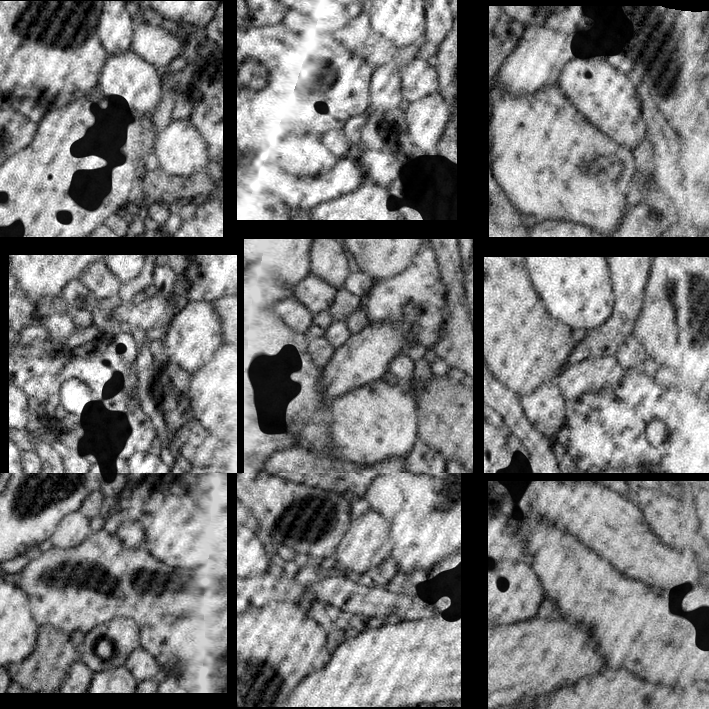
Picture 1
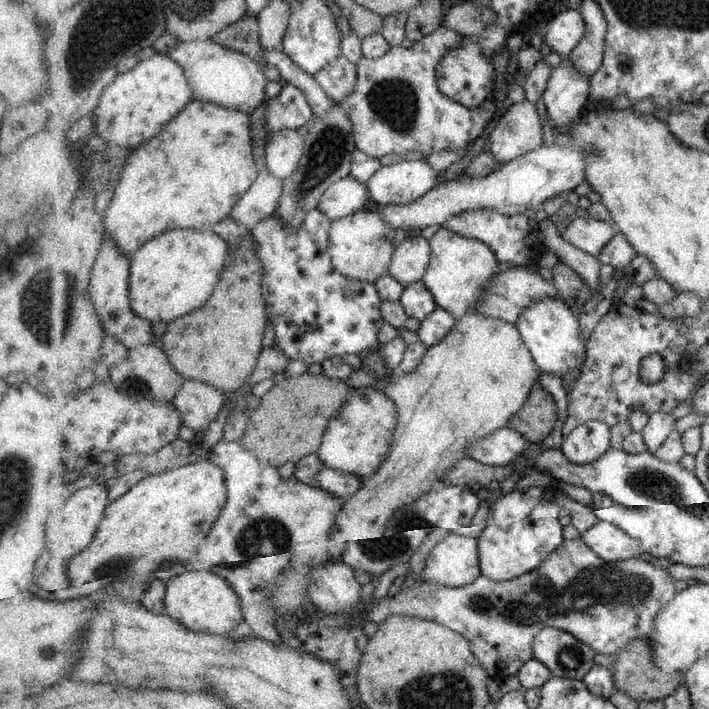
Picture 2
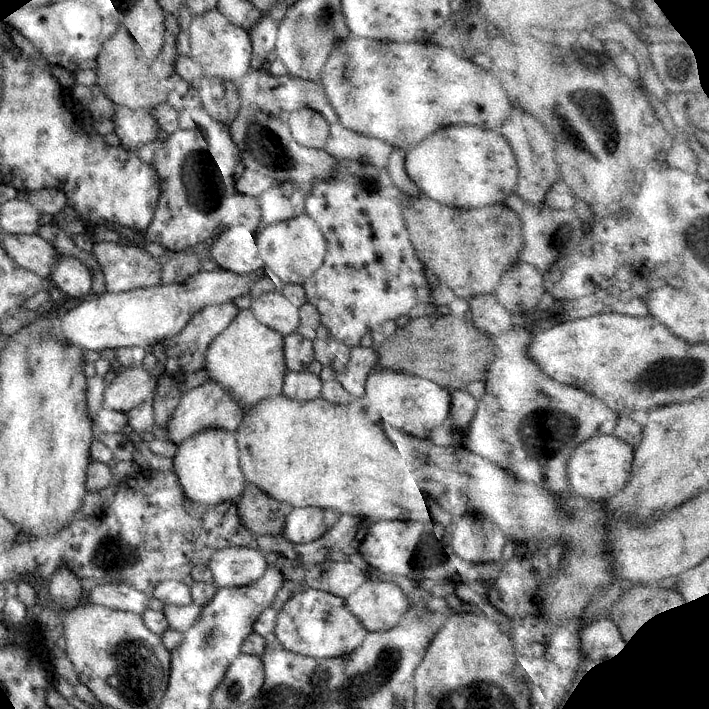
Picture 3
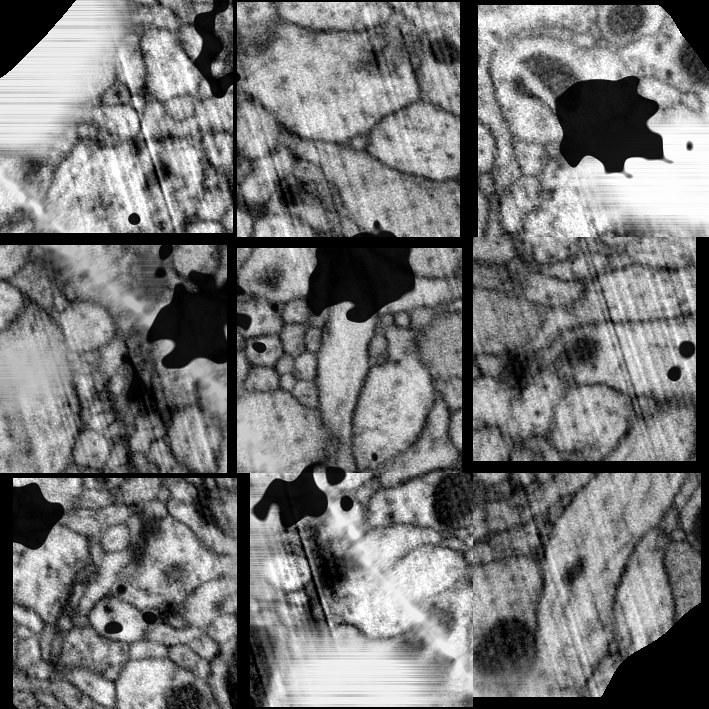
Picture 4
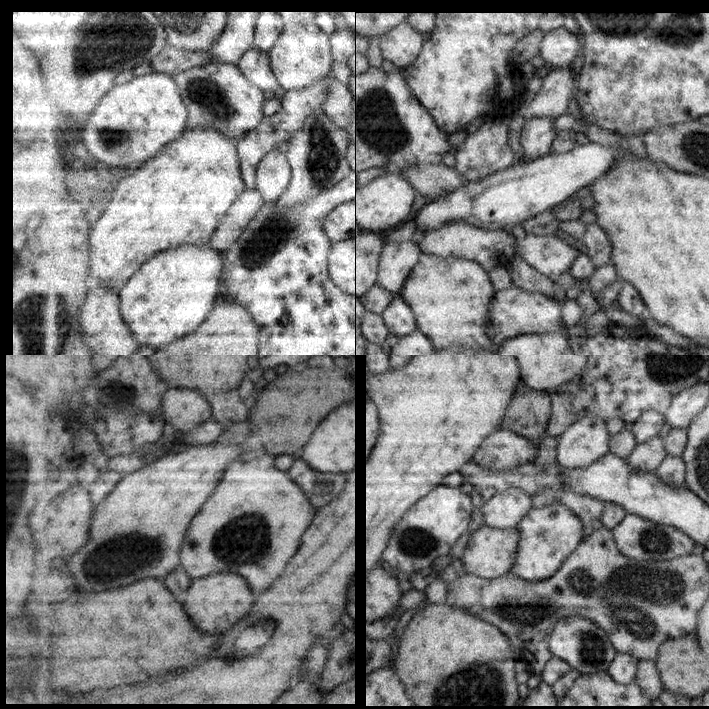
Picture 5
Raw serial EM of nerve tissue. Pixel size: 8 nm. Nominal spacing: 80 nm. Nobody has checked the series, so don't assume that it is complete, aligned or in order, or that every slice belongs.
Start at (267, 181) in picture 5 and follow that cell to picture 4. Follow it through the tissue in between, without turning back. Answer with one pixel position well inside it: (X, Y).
(255, 132)

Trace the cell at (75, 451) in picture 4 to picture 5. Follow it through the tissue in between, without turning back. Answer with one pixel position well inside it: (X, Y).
(548, 255)

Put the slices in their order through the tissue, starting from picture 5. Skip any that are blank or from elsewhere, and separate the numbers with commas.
5, 3, 2, 1, 4

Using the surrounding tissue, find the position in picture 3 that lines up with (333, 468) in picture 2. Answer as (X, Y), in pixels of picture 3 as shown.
(444, 413)

